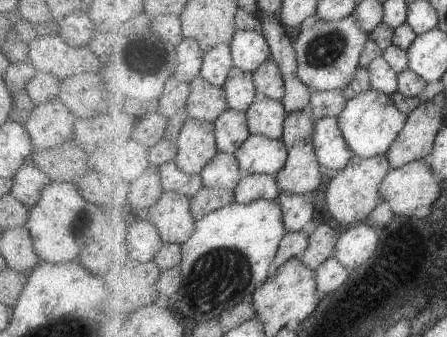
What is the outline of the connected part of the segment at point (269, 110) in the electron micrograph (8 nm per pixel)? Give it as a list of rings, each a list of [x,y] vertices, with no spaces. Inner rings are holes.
[[[257,93],[255,102],[251,104],[246,114],[252,134],[263,134],[277,140],[284,135],[288,113],[283,100],[275,100],[266,94]]]

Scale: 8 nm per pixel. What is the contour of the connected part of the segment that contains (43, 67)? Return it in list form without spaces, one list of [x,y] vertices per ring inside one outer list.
[[[55,36],[31,40],[27,54],[37,72],[51,72],[55,78],[65,78],[73,72],[93,72],[99,66],[85,46],[71,48]]]

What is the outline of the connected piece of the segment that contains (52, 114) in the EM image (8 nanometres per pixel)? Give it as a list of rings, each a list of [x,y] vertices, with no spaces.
[[[45,102],[35,106],[23,126],[27,131],[30,145],[35,150],[59,146],[71,134],[73,116],[57,102]]]

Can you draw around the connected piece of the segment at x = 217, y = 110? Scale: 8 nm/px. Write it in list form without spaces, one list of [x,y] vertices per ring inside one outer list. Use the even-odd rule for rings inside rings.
[[[200,75],[190,85],[192,91],[187,106],[188,117],[214,123],[230,109],[224,87],[213,86]]]

